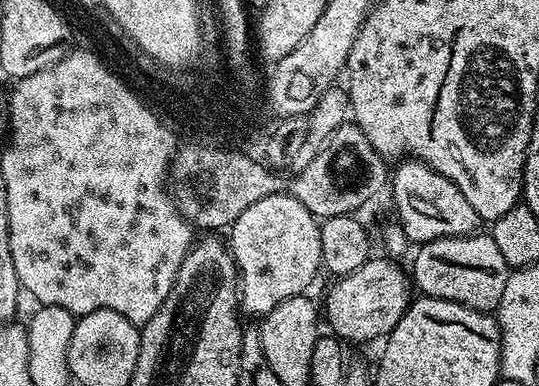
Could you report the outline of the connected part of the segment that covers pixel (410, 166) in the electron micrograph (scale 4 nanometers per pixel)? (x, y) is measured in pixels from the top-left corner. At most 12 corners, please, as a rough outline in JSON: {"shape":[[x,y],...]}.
{"shape":[[404,159],[390,173],[409,242],[470,237],[478,211],[446,175]]}

